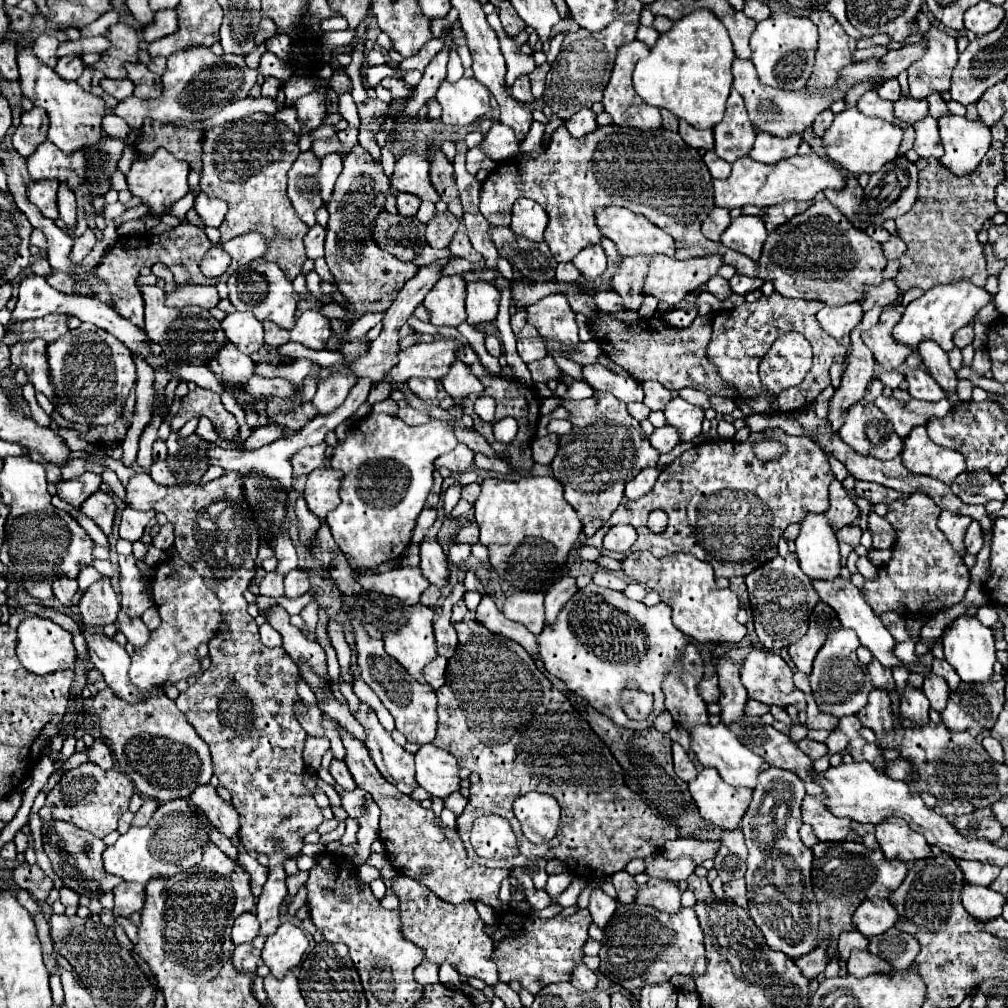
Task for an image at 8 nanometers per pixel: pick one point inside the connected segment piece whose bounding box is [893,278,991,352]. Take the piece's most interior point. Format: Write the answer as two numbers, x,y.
944,308

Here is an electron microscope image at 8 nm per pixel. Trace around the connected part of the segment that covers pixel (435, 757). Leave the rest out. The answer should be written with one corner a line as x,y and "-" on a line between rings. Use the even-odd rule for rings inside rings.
421,744
415,754
417,766
417,782
435,798
447,798
449,794
459,790
459,764
447,750

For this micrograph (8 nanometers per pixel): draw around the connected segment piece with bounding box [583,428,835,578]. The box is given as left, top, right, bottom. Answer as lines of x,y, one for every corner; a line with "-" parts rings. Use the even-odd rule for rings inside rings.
773,428
765,432
751,432
747,442
711,438
685,450
667,468
663,468
653,490
645,494
645,498
639,498
637,502
623,498
619,508
613,512
611,520
603,528
599,528
593,538
585,538
583,544
595,546
603,554
617,560
625,560
629,554
635,554
641,550
649,550
657,558
663,558
675,552
685,552
685,554
697,556
703,562
709,562
715,570
715,576
725,576
725,578
747,576
751,570
755,570
769,558
777,556
777,542
789,524
801,522
807,514
823,514
829,508
827,486
833,480
835,480
835,474
829,468
825,454
807,436
791,436
779,428
-
763,438
773,438
781,442
781,446
785,446
785,454
775,460
759,460
753,448
755,448
755,442
-
657,508
669,516
669,524
665,532
659,532
659,534
647,528
647,516
651,510
657,510
-
613,524
631,524
637,530
639,538
627,552
609,552
603,548
603,536

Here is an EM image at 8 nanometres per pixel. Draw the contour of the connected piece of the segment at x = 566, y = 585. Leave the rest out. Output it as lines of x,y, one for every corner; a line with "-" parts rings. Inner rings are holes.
561,578
557,580
547,596
545,596
545,624
553,624
557,614
563,610
563,606
567,604
567,600
577,592
577,586
575,586
575,578

